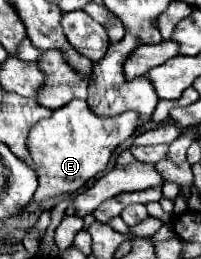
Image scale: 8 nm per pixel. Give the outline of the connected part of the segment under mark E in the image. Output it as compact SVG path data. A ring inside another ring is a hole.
M71 100L63 108L55 110L51 118L41 120L33 126L33 132L29 134L29 150L33 160L37 160L39 170L39 188L35 192L35 200L41 202L45 198L59 196L63 192L75 192L85 186L87 180L91 180L95 174L105 170L113 150L127 138L133 136L133 132L139 126L139 112L123 112L119 116L97 116L85 100Z

